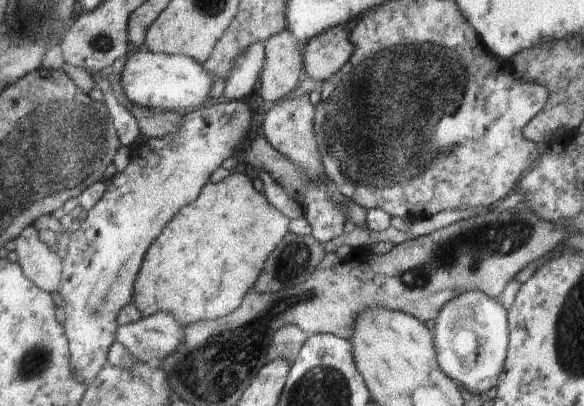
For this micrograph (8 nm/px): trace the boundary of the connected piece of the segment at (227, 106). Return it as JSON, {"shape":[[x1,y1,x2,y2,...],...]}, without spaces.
{"shape":[[225,98,216,99,213,102,208,102,206,105,202,105,197,109,192,109,190,111,184,112,182,115,182,123,178,127,176,133,170,133,170,135,164,135,164,137,159,138,148,138,136,145,134,149,131,150,130,162,122,172,116,172,113,177,110,179,106,186,106,191,102,195,102,199,87,211,86,219,83,219,80,222,79,228,72,228,70,234,70,241,68,241,68,251,66,255,62,258,62,273,60,278,60,285,56,291,56,295,59,298,61,303,61,308,64,317,64,329,66,329,66,336,68,337,68,343,71,350,71,366,72,371,75,372,76,377,80,381,84,381,88,385,94,381,94,379,99,377,100,371,103,370,103,367,107,364,107,353,109,352,110,346,116,341,118,336,118,317,119,312,123,309,124,306,128,306,128,303,133,301,132,293,134,283,136,281,138,272,140,271,142,262,144,261,144,256,146,252,150,249,152,242,155,241,156,237,160,235,160,231,166,227,166,223,188,203,192,203,202,185,206,185,206,181,210,179,210,173,214,173,218,167,220,167,220,161,224,161,226,157,236,154,236,147,242,145,242,141,246,141,246,133,252,125,252,115,250,115,250,109,248,105,243,103,243,101,230,101]]}

